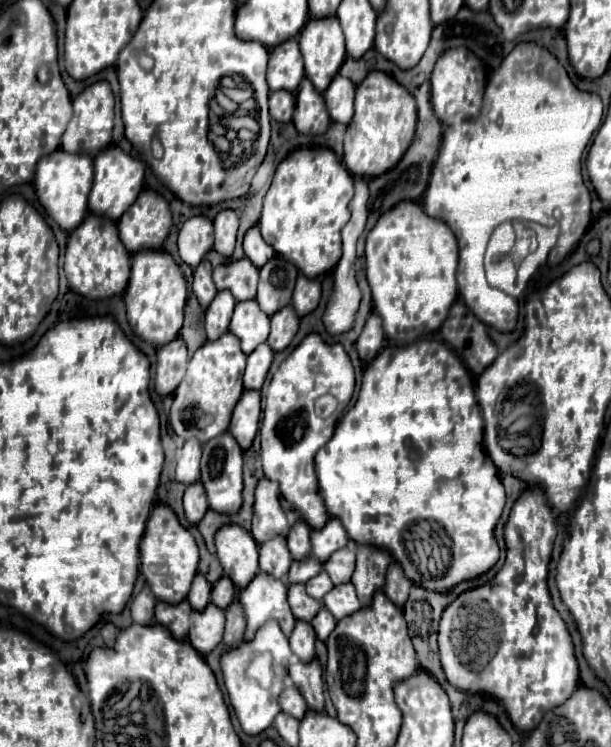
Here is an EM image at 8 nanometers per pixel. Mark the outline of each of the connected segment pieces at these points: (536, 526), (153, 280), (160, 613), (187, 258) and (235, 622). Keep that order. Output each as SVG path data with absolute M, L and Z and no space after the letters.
M539 485L525 489L515 501L503 529L507 547L505 565L485 585L457 595L439 621L439 653L447 681L461 691L497 697L505 705L513 725L521 731L533 731L547 709L555 709L555 705L563 705L563 701L571 697L579 681L579 665L573 653L571 635L553 607L547 589L547 565L555 535L555 517L551 505L547 505L547 497L543 497L543 489L539 489Z
M151 249L151 253L133 253L131 279L125 289L127 321L141 339L153 345L165 345L179 335L183 325L183 309L187 303L187 281L179 263L165 249Z
M183 599L179 605L157 601L155 621L161 623L163 627L167 627L175 639L179 639L179 637L183 639L183 637L187 637L187 631L191 625L189 623L189 611L191 611L191 605L187 599Z
M203 215L187 219L179 231L181 259L187 265L197 267L211 247L213 247L213 223Z
M235 597L235 601L225 609L225 617L227 617L227 623L225 623L223 643L225 643L225 647L231 647L231 645L237 645L243 639L245 625L247 625L239 597Z

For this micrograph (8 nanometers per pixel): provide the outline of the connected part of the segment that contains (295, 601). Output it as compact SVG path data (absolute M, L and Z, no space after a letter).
M295 583L295 585L289 585L289 591L287 591L287 601L291 605L291 611L297 619L301 621L311 621L315 617L315 613L319 611L321 603L311 599L307 593L305 593L305 585L303 583Z

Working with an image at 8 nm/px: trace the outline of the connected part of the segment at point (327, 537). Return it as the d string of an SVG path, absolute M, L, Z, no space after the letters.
M329 517L323 529L311 529L311 553L325 563L329 555L349 543L347 531L337 517Z

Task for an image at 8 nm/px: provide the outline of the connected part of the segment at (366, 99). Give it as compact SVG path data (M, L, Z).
M369 73L359 85L355 93L355 115L351 125L345 131L345 155L343 161L353 175L359 177L377 177L389 171L407 151L415 137L415 97L399 85L387 73Z

